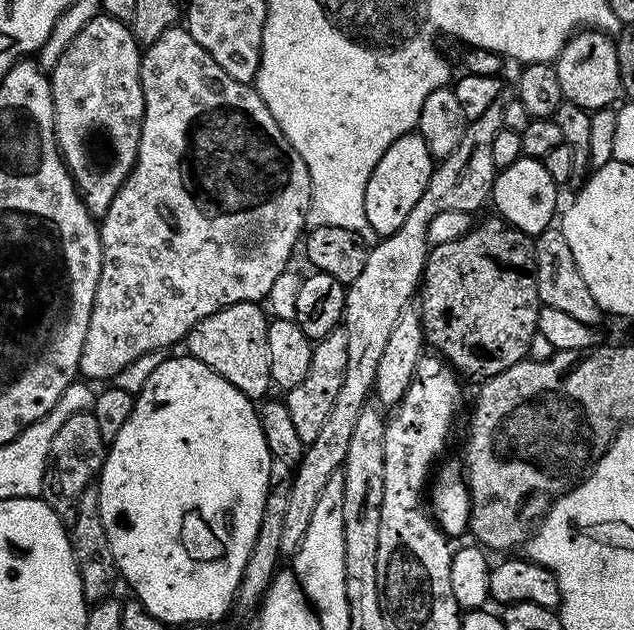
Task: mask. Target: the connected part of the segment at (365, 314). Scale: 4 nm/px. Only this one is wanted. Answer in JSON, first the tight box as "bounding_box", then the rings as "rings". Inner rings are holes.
{"bounding_box":[279,102,505,557],"rings":[[[498,102],[495,106],[490,106],[484,114],[479,114],[479,118],[466,123],[459,146],[455,146],[455,150],[451,150],[451,154],[447,154],[434,167],[431,182],[427,182],[427,190],[423,190],[423,198],[415,202],[403,226],[399,226],[395,234],[378,239],[368,249],[367,262],[363,262],[359,278],[355,278],[355,282],[347,286],[343,317],[343,327],[347,334],[347,372],[343,374],[343,390],[335,394],[335,406],[331,406],[327,422],[323,422],[315,442],[304,449],[302,460],[292,473],[294,476],[289,484],[287,511],[283,518],[283,535],[279,541],[282,557],[296,556],[303,542],[303,534],[307,534],[311,513],[319,503],[319,494],[323,494],[323,486],[327,486],[331,474],[342,471],[347,458],[347,445],[350,444],[351,434],[355,430],[355,421],[370,403],[375,370],[379,370],[379,358],[387,346],[387,338],[391,338],[395,322],[399,322],[401,315],[410,307],[409,299],[412,296],[414,299],[421,275],[425,272],[425,259],[429,256],[431,247],[431,218],[444,214],[446,210],[477,214],[484,204],[490,203],[493,183],[499,171],[495,166],[495,138],[505,126],[504,109],[504,103]]]}

